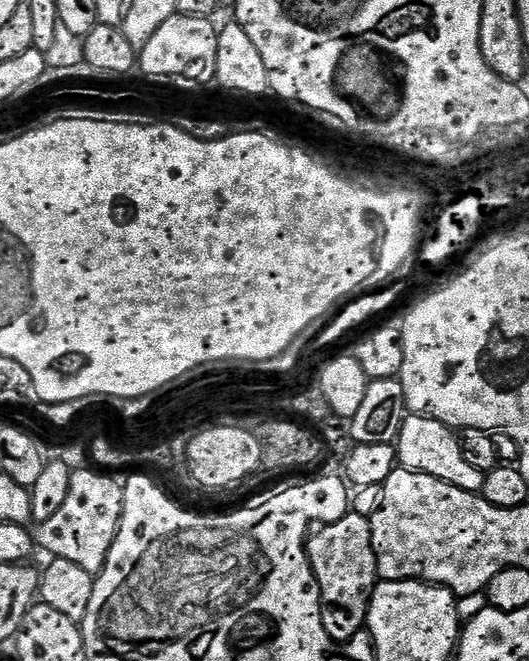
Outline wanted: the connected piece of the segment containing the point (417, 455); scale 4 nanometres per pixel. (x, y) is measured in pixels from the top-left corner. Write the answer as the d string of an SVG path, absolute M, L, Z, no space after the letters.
M405 415L404 425L395 446L399 467L442 478L442 482L450 482L450 486L458 486L458 490L477 494L482 492L485 472L478 470L478 466L472 465L466 458L461 437L448 425L429 416Z

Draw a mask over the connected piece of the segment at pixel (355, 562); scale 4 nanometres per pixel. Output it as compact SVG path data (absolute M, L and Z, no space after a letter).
M350 510L345 516L338 518L338 522L317 527L308 537L308 560L312 563L316 584L320 588L320 613L322 626L326 626L326 634L330 634L330 638L337 642L354 639L359 632L365 631L370 598L378 583L371 519Z

